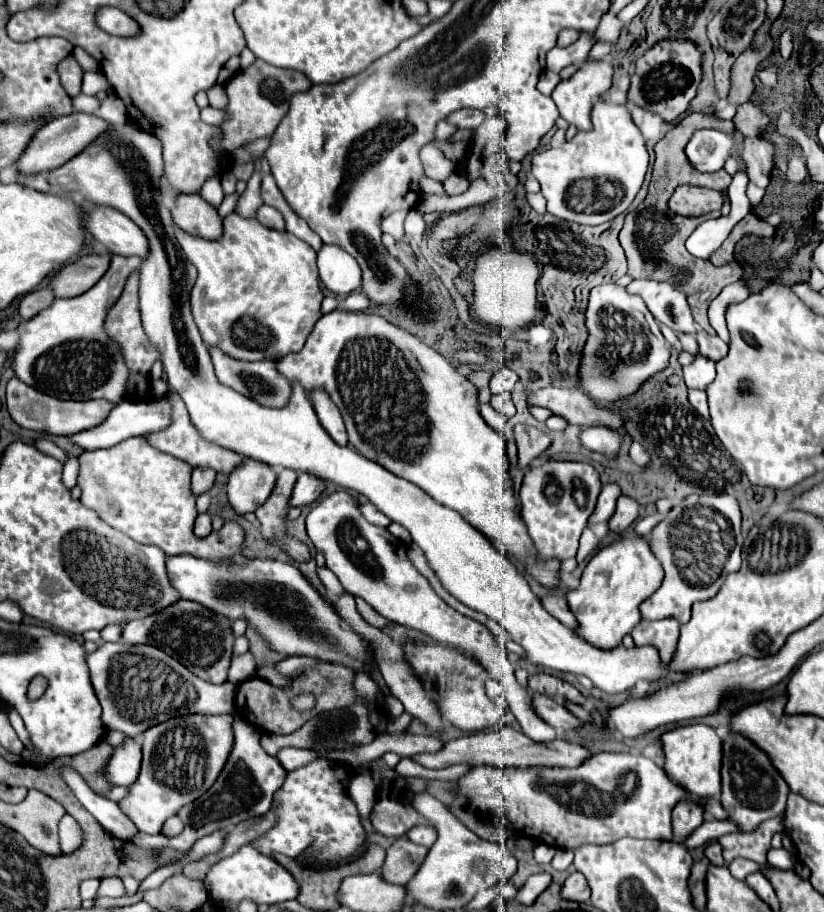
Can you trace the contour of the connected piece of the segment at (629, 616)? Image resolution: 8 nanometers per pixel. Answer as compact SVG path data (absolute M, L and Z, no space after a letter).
M636 533L620 535L588 561L578 589L566 593L568 605L580 621L580 629L576 633L600 649L618 647L622 637L628 635L642 619L640 603L648 599L662 585L662 581L664 569L652 553L650 541Z

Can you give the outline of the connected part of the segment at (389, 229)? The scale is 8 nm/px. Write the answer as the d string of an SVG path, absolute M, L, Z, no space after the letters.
M392 213L390 217L386 217L384 221L382 221L382 231L384 233L390 233L396 241L398 239L402 239L404 237L404 217L406 217L406 213Z

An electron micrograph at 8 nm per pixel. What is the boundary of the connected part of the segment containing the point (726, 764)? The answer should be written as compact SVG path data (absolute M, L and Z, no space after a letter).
M728 735L724 739L722 759L722 807L728 811L730 821L738 825L742 833L752 833L766 819L780 817L786 809L786 797L790 789L776 773L768 755L740 735Z

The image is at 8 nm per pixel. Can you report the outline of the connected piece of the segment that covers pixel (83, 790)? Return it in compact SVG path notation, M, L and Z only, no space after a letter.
M64 766L60 769L60 774L66 784L74 791L74 795L78 797L78 801L96 817L96 821L108 829L114 837L122 839L122 841L130 841L138 829L136 825L120 811L118 803L96 795L88 783L79 775L78 772L70 767Z

